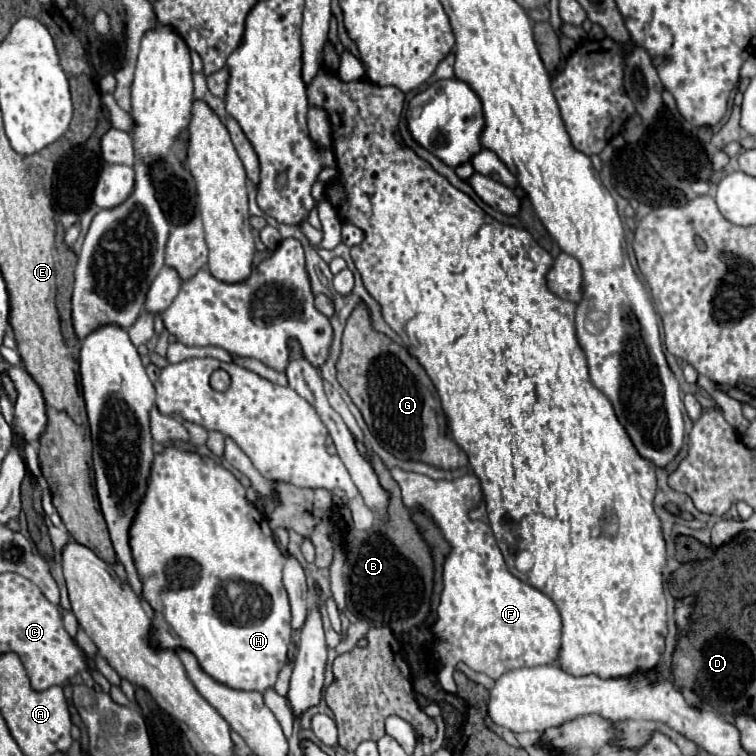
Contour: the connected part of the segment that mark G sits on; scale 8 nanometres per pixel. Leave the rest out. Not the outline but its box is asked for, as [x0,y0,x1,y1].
[335,303,469,471]

